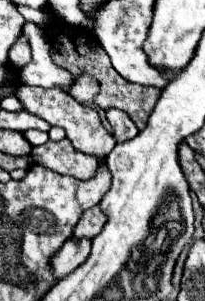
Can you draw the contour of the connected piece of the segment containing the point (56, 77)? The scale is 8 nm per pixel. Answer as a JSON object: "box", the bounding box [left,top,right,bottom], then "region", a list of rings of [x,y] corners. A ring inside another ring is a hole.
{"box":[18,23,72,91],"region":[[[24,23],[22,35],[28,39],[32,47],[32,61],[18,71],[20,81],[26,85],[38,85],[38,87],[60,87],[62,91],[70,91],[72,79],[62,71],[60,67],[54,67],[54,61],[50,59],[50,45],[46,39],[46,33],[36,27],[36,23]]]}

